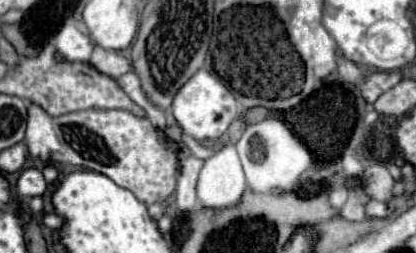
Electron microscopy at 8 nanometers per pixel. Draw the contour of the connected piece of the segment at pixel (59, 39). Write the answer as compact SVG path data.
M65 23L61 27L61 33L57 33L53 39L53 45L67 61L87 63L93 53L93 45L87 39L87 35L81 33L73 23Z

